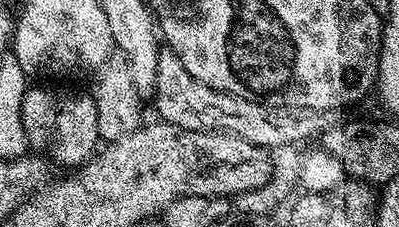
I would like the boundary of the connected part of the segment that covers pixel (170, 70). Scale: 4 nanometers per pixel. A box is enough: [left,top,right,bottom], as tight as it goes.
[155,48,342,148]

